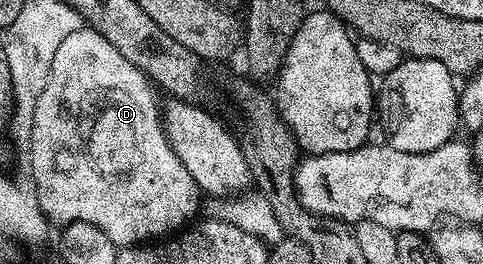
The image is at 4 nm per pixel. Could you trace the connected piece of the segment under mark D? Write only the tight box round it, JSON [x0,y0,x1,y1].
[29,25,201,248]

